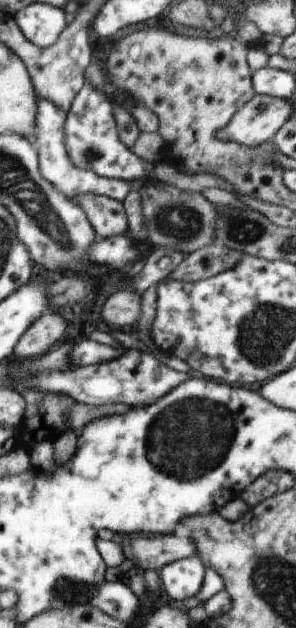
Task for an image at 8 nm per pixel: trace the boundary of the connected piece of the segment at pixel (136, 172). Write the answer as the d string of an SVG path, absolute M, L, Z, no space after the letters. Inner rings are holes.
M86 84L80 88L67 109L62 133L64 133L64 149L74 167L93 171L98 177L108 179L124 179L124 181L134 179L134 181L144 182L149 180L147 174L153 169L155 163L139 158L118 141L119 135L116 135L112 107L102 91Z

